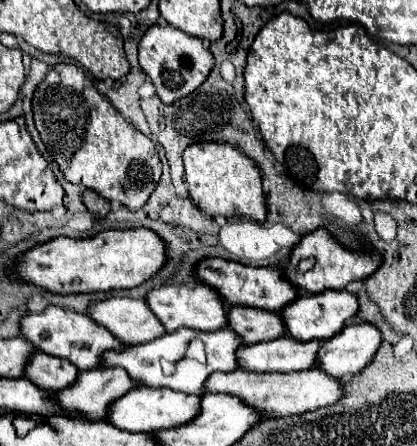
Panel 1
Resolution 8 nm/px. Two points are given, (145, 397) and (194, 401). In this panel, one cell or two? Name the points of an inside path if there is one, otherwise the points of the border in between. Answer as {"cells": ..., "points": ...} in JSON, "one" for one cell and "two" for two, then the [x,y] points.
{"cells":"one","points":[[173,407]]}

